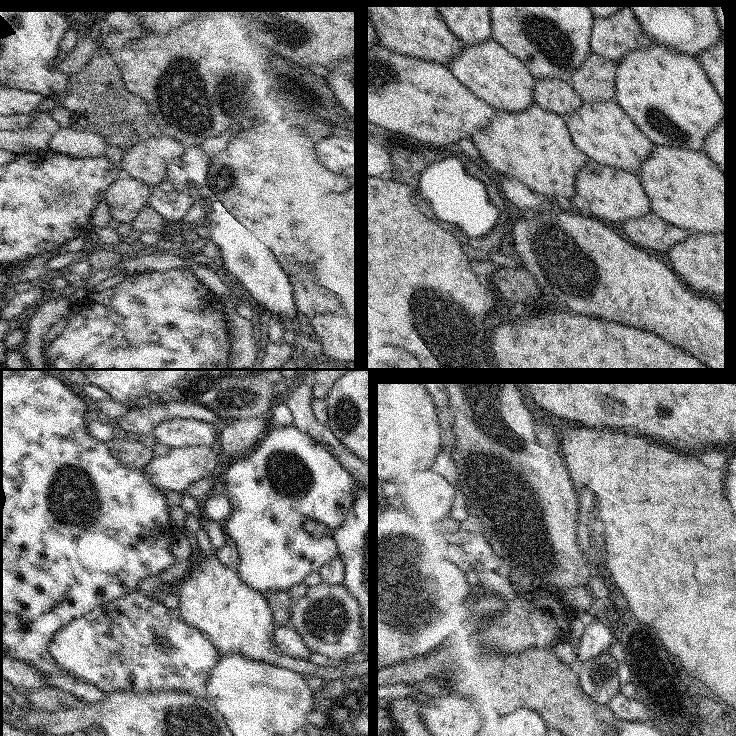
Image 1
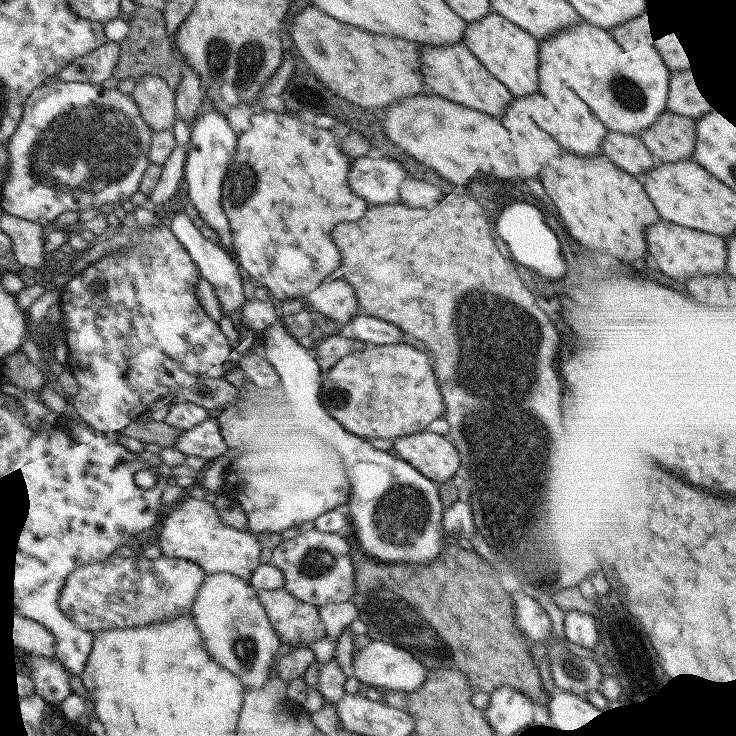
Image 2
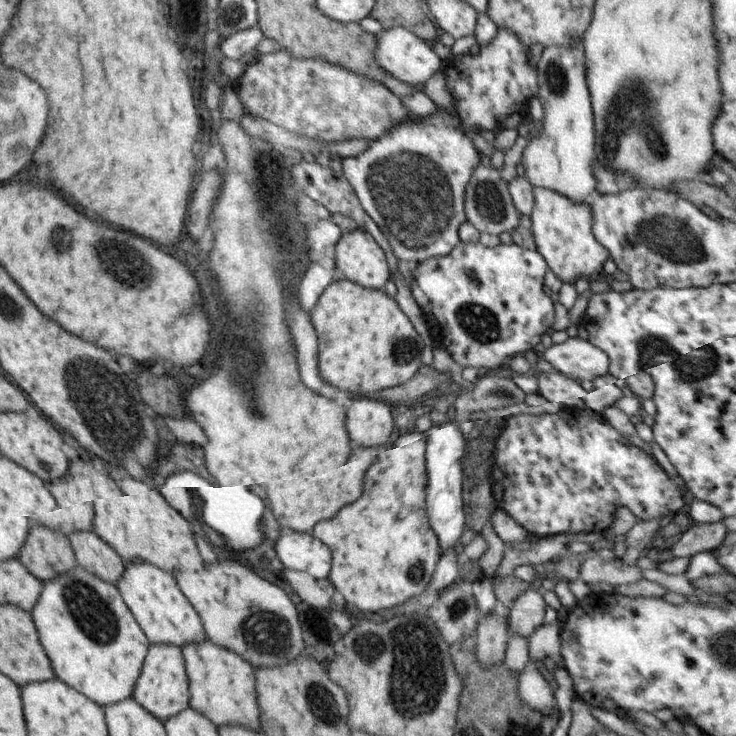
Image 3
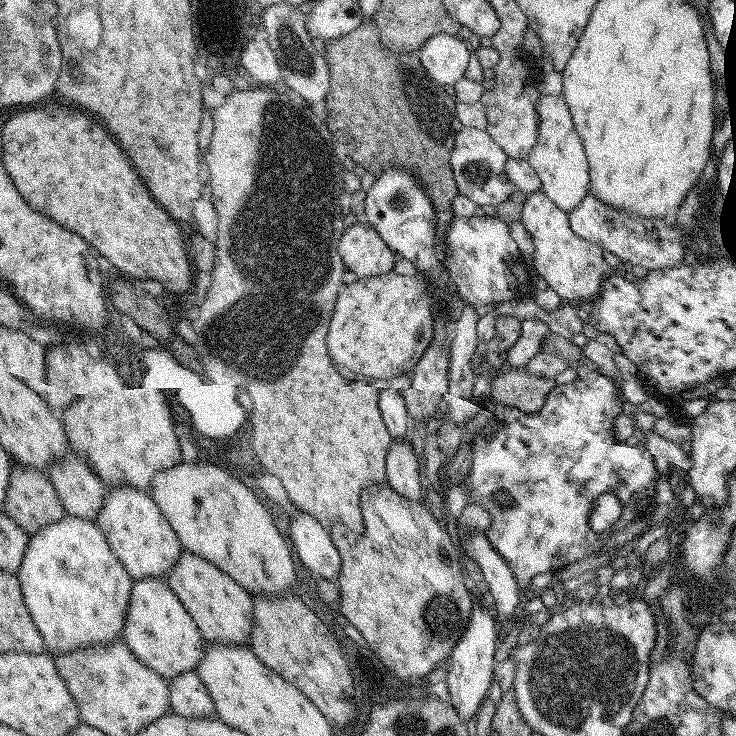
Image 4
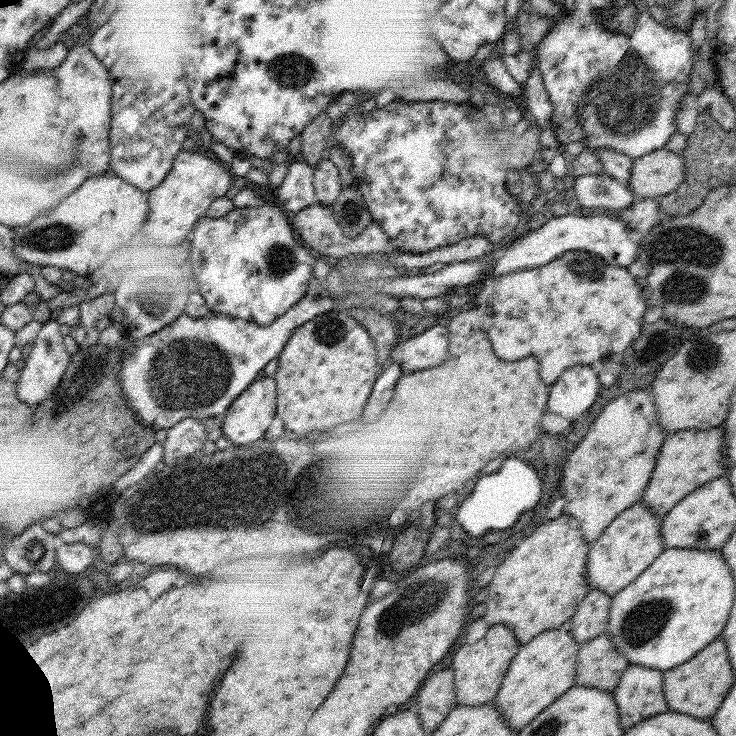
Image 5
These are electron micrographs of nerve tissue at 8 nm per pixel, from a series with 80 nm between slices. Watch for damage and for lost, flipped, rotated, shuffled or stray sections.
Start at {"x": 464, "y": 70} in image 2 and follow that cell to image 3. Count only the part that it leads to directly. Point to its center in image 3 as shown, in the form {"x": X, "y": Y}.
{"x": 223, "y": 685}

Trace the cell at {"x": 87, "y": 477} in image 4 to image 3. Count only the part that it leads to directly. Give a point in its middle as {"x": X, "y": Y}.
{"x": 92, "y": 554}

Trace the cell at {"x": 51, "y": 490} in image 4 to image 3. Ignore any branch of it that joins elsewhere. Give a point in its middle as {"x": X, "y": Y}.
{"x": 46, "y": 555}

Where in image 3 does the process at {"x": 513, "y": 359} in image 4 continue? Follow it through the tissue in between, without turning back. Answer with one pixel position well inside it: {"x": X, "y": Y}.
{"x": 579, "y": 358}

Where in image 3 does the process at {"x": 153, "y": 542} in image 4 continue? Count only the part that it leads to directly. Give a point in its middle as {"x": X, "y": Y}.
{"x": 168, "y": 619}

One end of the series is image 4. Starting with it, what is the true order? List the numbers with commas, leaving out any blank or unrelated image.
4, 2, 5, 1, 3

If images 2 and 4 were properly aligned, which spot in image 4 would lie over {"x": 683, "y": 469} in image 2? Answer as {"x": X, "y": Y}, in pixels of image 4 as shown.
{"x": 108, "y": 159}

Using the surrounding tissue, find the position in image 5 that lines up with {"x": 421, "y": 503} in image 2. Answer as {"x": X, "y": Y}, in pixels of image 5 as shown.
{"x": 204, "y": 399}

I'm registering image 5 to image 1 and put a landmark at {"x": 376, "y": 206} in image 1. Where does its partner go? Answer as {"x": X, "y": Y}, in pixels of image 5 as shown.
{"x": 518, "y": 405}

